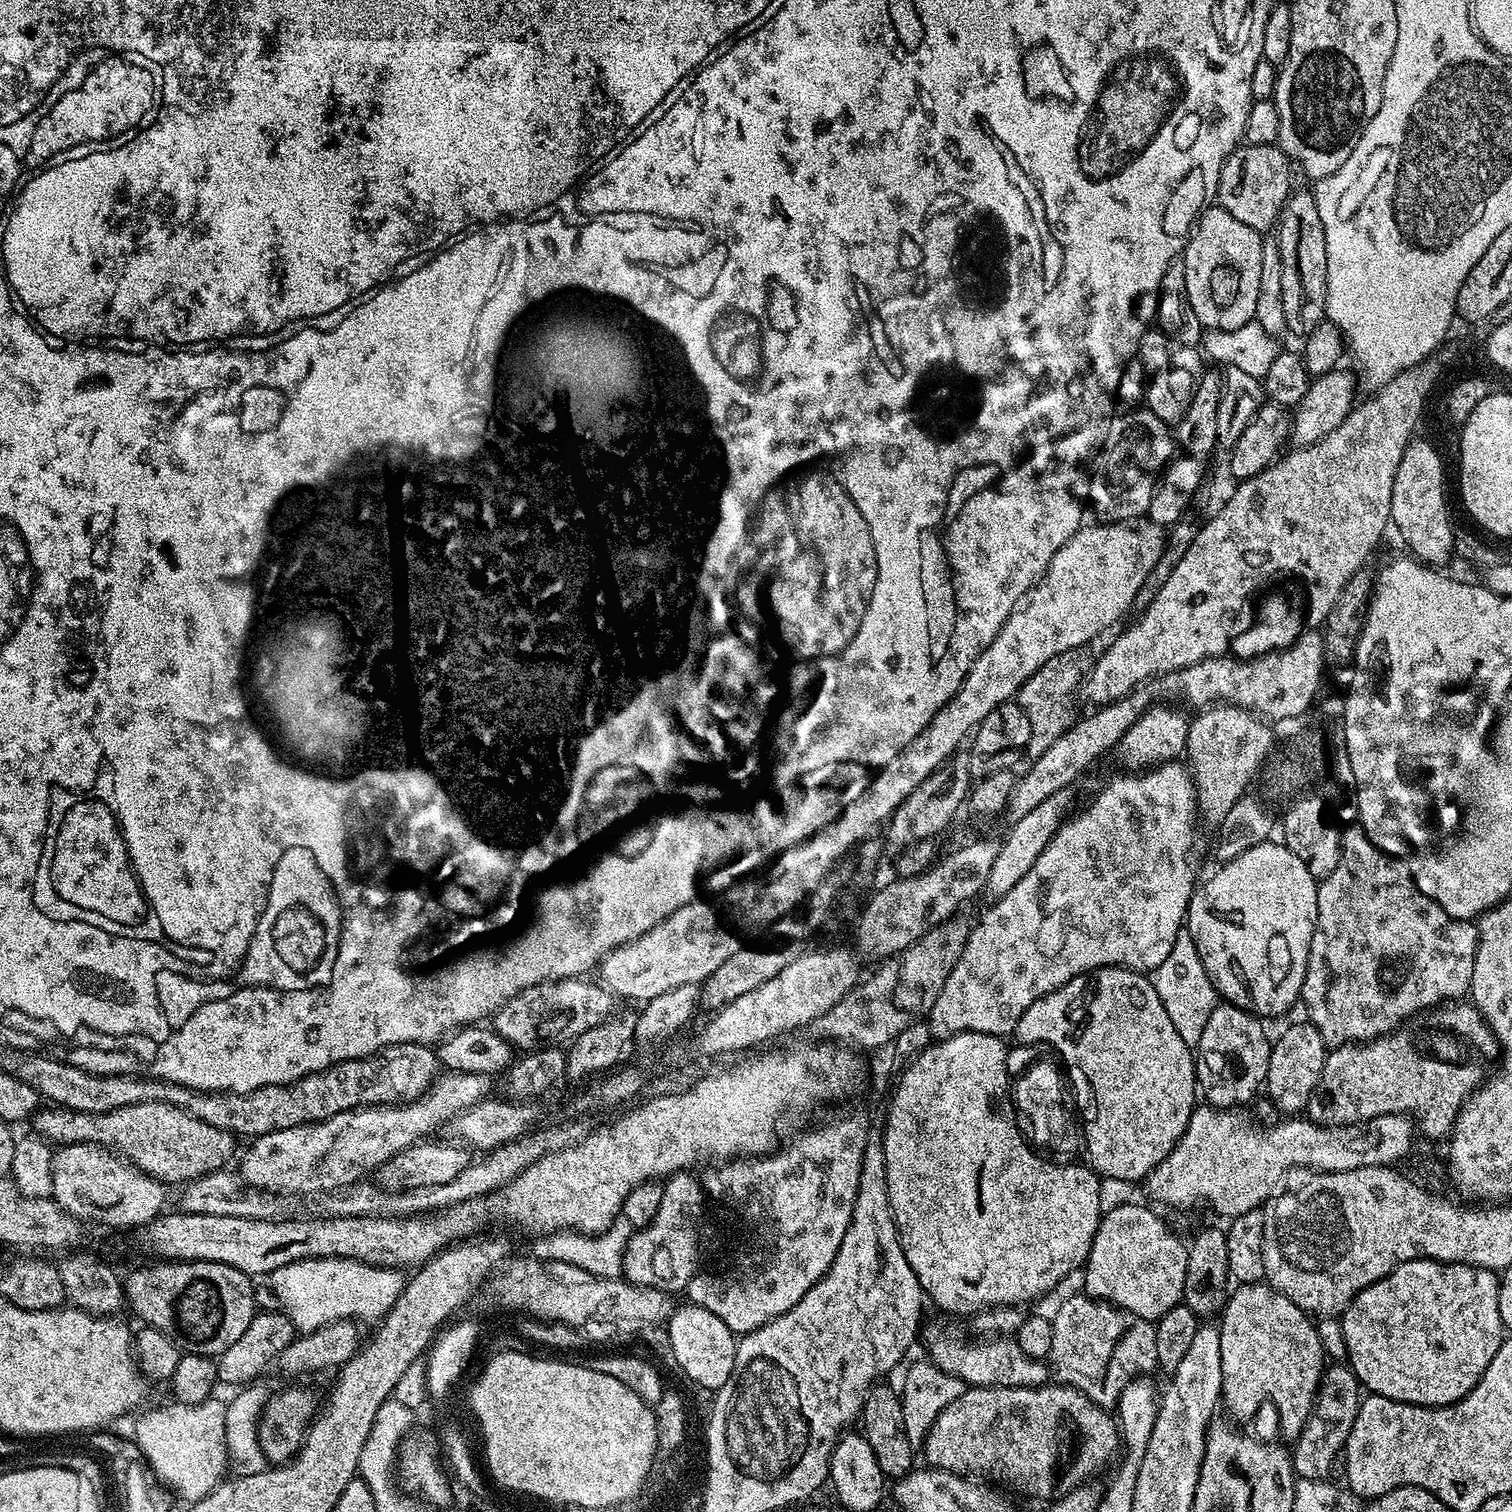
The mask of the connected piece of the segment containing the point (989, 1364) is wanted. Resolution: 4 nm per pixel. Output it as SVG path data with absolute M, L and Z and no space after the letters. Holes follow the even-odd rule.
M932 1328L928 1332L927 1359L945 1374L957 1376L974 1388L989 1387L990 1381L998 1388L1041 1388L1043 1384L1049 1383L1049 1365L1045 1361L1030 1358L1030 1354L1025 1354L1015 1339L993 1339L989 1348L984 1345L987 1343L971 1339L959 1336L952 1328ZM988 1376L992 1380L988 1380Z

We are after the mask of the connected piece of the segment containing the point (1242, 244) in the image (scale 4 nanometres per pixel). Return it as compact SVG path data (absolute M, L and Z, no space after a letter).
M1208 206L1200 213L1188 238L1188 245L1184 247L1182 263L1186 274L1186 294L1190 298L1190 306L1194 306L1194 314L1198 314L1198 322L1204 325L1205 329L1221 332L1253 323L1258 306L1258 290L1262 286L1264 245L1265 241L1261 233L1246 226L1246 222L1238 222L1238 218L1234 218L1234 214L1230 214L1225 208Z

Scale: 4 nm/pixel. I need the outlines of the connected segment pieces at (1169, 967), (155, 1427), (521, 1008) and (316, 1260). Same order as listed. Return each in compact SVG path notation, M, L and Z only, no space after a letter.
M1181 934L1178 937L1174 942L1174 950L1170 950L1170 955L1166 957L1166 962L1162 962L1162 966L1151 972L1150 979L1158 998L1162 998L1162 1006L1166 1006L1166 1014L1170 1022L1174 1022L1174 1030L1178 1030L1182 1042L1195 1046L1198 1038L1202 1038L1202 1029L1206 1027L1210 1014L1214 1014L1218 993L1202 966L1202 958L1198 958L1194 942L1188 935Z
M209 1398L197 1404L179 1402L164 1404L161 1408L150 1409L149 1412L141 1411L135 1417L137 1420L132 1424L132 1436L136 1439L141 1454L148 1459L148 1464L156 1471L157 1478L165 1480L184 1499L184 1502L206 1498L206 1494L210 1494L221 1484L226 1476L224 1471L230 1468L230 1457L224 1433L226 1404L223 1399L221 1401L216 1399Z
M572 977L564 980L548 981L546 983L535 984L524 991L520 991L510 1002L506 1002L492 1017L492 1028L507 1043L515 1049L529 1052L542 1047L562 1046L574 1042L586 1031L594 1026L601 1025L609 1020L617 1011L617 999L611 992L605 990L604 986L593 982L587 984L587 979Z
M313 1256L303 1260L289 1260L280 1268L273 1268L272 1292L279 1307L297 1333L313 1332L335 1320L372 1320L379 1322L402 1294L406 1276L399 1267L386 1268L382 1264L368 1264L341 1256Z

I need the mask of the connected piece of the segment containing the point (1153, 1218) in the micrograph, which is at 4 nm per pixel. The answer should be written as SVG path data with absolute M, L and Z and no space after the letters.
M1120 1204L1103 1213L1100 1225L1094 1234L1094 1242L1090 1246L1088 1261L1082 1269L1084 1276L1083 1291L1093 1300L1104 1300L1127 1312L1138 1314L1142 1318L1158 1321L1172 1307L1183 1301L1183 1282L1186 1277L1187 1252L1185 1241L1180 1241L1168 1229L1168 1224L1156 1212L1143 1208L1140 1204Z

